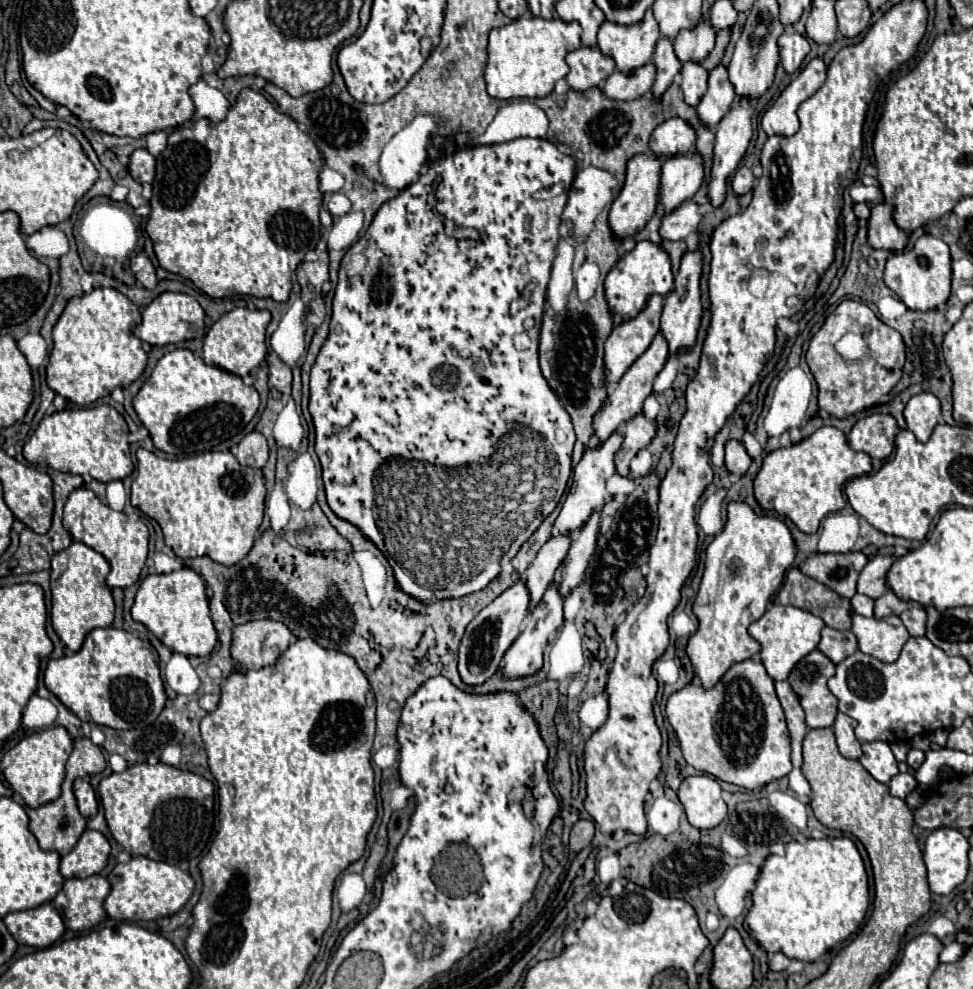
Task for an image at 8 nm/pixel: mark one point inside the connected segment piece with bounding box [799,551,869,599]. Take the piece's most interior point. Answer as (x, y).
(839, 571)

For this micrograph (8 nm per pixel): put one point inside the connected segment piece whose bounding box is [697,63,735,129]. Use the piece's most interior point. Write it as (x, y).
(719, 96)

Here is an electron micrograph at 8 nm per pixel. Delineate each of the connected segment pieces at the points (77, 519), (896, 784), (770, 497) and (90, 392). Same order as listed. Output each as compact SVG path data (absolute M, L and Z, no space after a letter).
M79 487L69 495L65 503L63 527L71 533L75 541L85 543L87 547L95 549L109 561L111 573L107 575L107 585L111 589L113 587L125 589L137 583L147 559L147 545L149 545L149 531L143 521L131 519L121 511L113 511L109 505L103 505L91 489Z
M897 773L891 781L889 781L889 791L893 797L905 799L907 793L911 793L917 787L917 781L911 773Z
M821 427L811 437L791 447L767 453L755 477L753 491L761 509L775 511L791 519L803 533L817 533L819 523L827 513L845 507L843 485L853 477L871 473L871 469L869 455L853 451L845 433L835 427Z
M93 289L89 295L73 297L53 327L53 349L47 363L47 385L61 397L91 405L115 387L131 385L147 365L141 339L133 335L139 309L115 289Z

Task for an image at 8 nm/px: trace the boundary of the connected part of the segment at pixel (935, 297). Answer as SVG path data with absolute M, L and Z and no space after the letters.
M923 235L917 239L915 247L905 253L893 253L887 259L885 267L885 285L899 295L899 299L915 311L931 311L941 307L949 293L951 293L951 257L949 257L949 247L945 241L933 237L933 235Z

